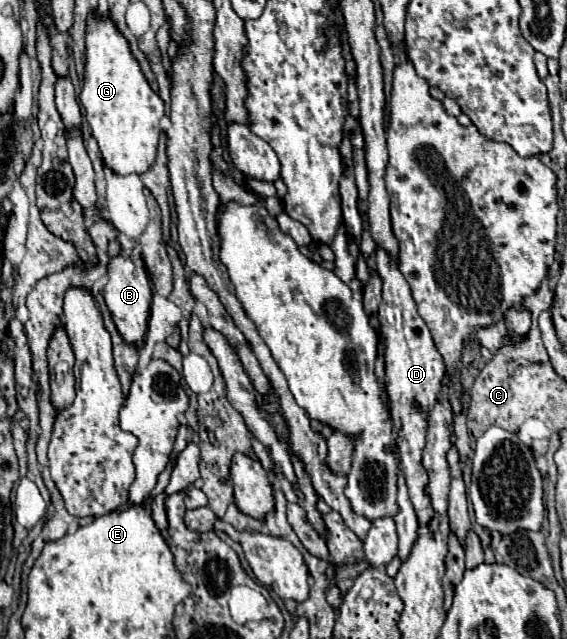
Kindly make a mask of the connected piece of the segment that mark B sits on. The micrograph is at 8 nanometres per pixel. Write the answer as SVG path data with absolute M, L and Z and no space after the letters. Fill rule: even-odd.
M131 256L111 258L109 282L103 292L105 292L105 304L113 316L113 322L117 326L117 332L121 334L121 338L125 342L141 348L145 344L147 320L149 320L149 310L151 310L151 280L145 272L145 266L141 262L133 262Z

